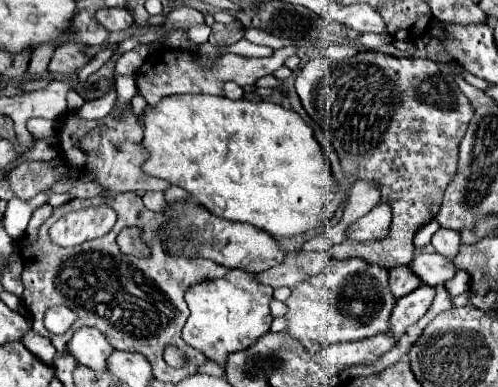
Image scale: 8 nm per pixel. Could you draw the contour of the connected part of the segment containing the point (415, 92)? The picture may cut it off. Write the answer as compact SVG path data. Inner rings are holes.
M359 51L357 55L343 61L317 57L301 69L295 89L301 97L303 109L325 129L327 139L331 139L345 177L351 181L375 181L381 193L379 203L389 203L393 211L389 235L385 239L377 239L373 243L343 241L341 245L333 245L329 255L333 259L359 257L385 269L407 265L415 255L415 231L435 219L443 203L445 187L457 171L457 145L461 143L473 117L469 99L459 91L453 77L439 71L433 61L419 57L395 57L379 51Z

